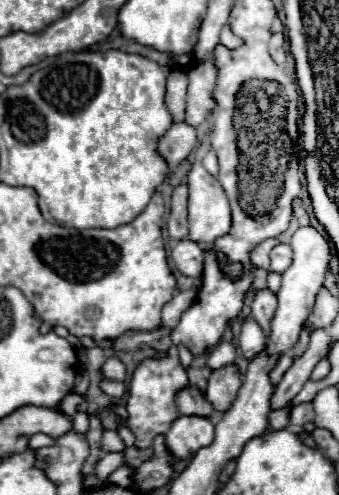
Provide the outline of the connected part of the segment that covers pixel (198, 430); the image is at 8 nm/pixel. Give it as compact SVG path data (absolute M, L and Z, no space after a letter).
M181 416L165 434L165 446L177 460L189 460L193 454L213 442L213 422L209 418Z

